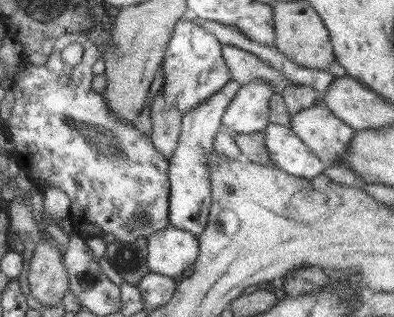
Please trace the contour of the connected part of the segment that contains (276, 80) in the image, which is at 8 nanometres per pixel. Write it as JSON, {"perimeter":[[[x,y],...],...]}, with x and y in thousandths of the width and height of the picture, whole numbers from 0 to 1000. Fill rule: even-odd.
{"perimeter":[[[566,139],[563,177],[579,208],[584,249],[607,265],[665,249],[706,297],[728,287],[736,268],[746,265],[731,240],[721,240],[695,208],[685,208],[675,189],[599,145]]]}

